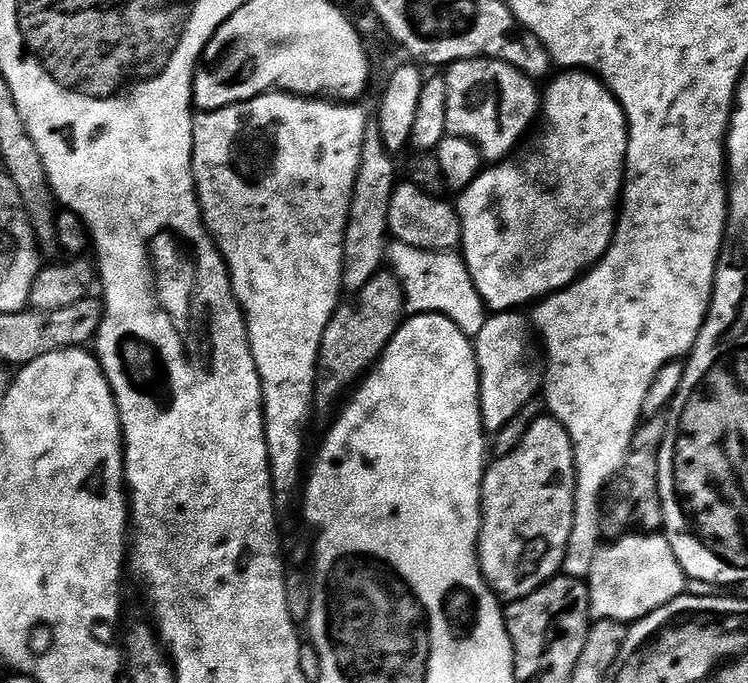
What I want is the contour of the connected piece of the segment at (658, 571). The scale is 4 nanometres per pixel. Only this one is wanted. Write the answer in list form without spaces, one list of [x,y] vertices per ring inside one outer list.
[[[643,530],[625,534],[600,547],[586,583],[593,617],[596,620],[617,620],[625,626],[643,621],[654,610],[686,592],[686,577],[678,558],[674,558],[668,537]]]

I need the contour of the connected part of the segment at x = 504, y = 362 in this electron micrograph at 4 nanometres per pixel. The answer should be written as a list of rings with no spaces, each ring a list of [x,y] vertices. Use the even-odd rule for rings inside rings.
[[[523,311],[497,312],[489,315],[482,330],[474,338],[476,361],[480,371],[480,417],[484,423],[485,433],[500,432],[532,399],[537,399],[541,391],[545,369],[542,367],[542,356],[536,353],[536,344],[532,341],[534,328],[529,317]]]

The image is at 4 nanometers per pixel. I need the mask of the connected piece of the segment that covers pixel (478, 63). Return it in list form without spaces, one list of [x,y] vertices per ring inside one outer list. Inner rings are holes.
[[[459,60],[447,65],[443,73],[446,82],[446,130],[449,136],[466,138],[476,144],[481,157],[488,162],[499,162],[509,157],[516,149],[516,143],[532,124],[532,119],[542,112],[542,92],[537,81],[522,70],[501,60]]]

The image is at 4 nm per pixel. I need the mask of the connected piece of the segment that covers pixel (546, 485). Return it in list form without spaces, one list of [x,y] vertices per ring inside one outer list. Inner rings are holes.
[[[543,414],[528,429],[524,432],[524,437],[520,440],[520,445],[517,446],[513,452],[505,454],[501,460],[496,460],[487,465],[484,473],[484,481],[480,487],[480,570],[484,573],[484,580],[488,584],[489,588],[496,593],[497,597],[501,601],[511,602],[514,600],[520,600],[524,596],[529,596],[534,590],[538,590],[542,585],[551,580],[554,572],[553,569],[548,568],[528,568],[528,548],[532,552],[536,552],[540,548],[540,544],[536,540],[532,540],[528,544],[528,536],[541,536],[544,540],[553,540],[553,544],[548,544],[544,548],[544,552],[548,556],[555,556],[555,558],[564,557],[566,550],[568,549],[568,543],[570,542],[570,534],[572,533],[572,527],[574,526],[574,506],[576,505],[576,459],[574,458],[574,450],[572,449],[572,440],[568,437],[568,432],[565,428],[558,423],[550,414]]]

